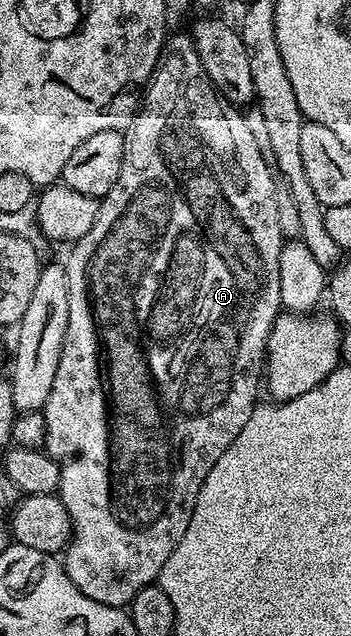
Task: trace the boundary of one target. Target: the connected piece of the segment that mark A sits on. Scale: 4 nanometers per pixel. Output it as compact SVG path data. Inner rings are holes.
M185 32L182 33L176 34L175 37L173 34L167 40L164 52L158 59L158 66L154 68L154 74L146 84L138 106L138 113L132 119L130 126L124 131L126 142L124 143L124 163L120 167L120 179L116 179L116 183L112 183L112 191L108 191L108 195L99 200L96 223L92 223L92 228L88 230L88 235L84 235L78 241L73 242L71 249L74 250L71 251L70 258L65 258L64 264L68 275L68 331L64 335L64 343L60 351L60 367L56 367L56 380L52 383L52 391L48 394L45 407L40 411L46 420L45 452L59 467L59 485L56 493L57 496L61 497L64 507L68 511L72 526L70 543L64 550L66 574L68 579L72 579L72 583L76 583L76 587L80 587L80 591L84 591L84 595L88 595L88 599L96 599L96 603L104 603L108 607L116 607L117 609L129 606L130 601L142 588L157 582L158 576L162 574L164 563L168 563L168 555L172 555L172 551L176 551L180 539L184 539L184 531L188 531L188 519L192 519L192 511L196 507L196 495L200 495L200 487L204 483L208 471L212 471L216 459L220 459L220 455L224 455L224 451L228 451L232 439L236 439L236 435L240 435L240 431L244 431L244 423L248 423L254 406L259 404L258 389L260 393L260 382L264 377L268 335L272 331L274 320L278 318L278 314L282 309L282 300L280 299L280 251L284 244L284 238L277 214L280 197L278 193L274 194L274 179L276 181L276 177L272 172L271 162L268 160L260 141L260 146L258 146L258 141L254 138L254 133L250 130L249 123L242 118L243 110L237 105L231 105L229 99L223 97L218 92L217 87L208 79L208 75L200 63L200 55L194 49L193 37Z

